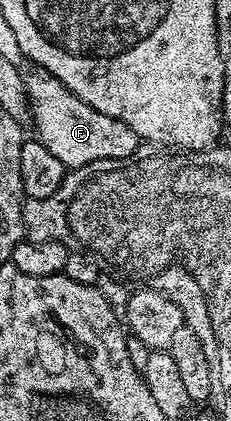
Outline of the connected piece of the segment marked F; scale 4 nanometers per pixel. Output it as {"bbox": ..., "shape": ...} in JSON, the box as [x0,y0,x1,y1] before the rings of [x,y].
{"bbox":[27,77,139,168],"shape":[[[30,77],[27,82],[31,123],[37,129],[36,141],[42,142],[51,156],[59,156],[59,160],[67,168],[76,168],[95,160],[126,158],[135,153],[139,139],[137,133],[127,128],[125,122],[103,116],[103,112],[79,100],[79,96],[72,94],[57,78],[40,77]]]}

